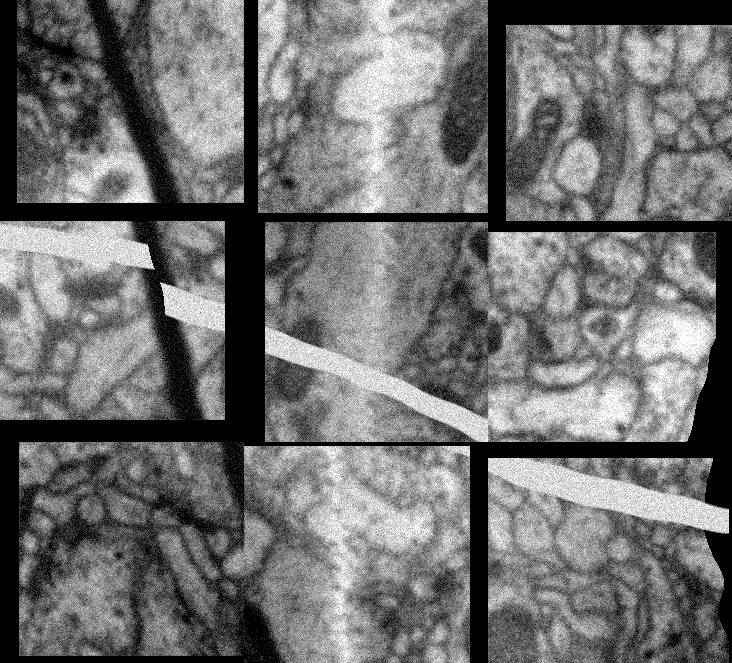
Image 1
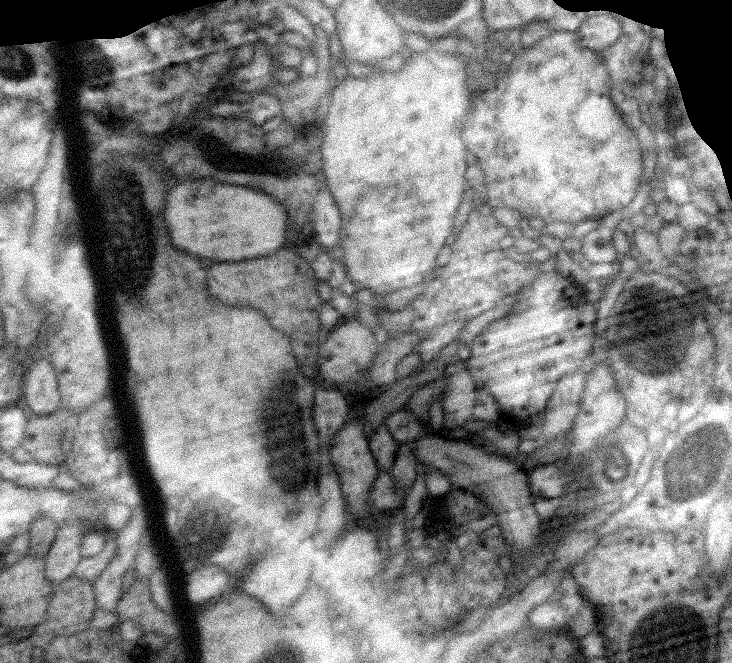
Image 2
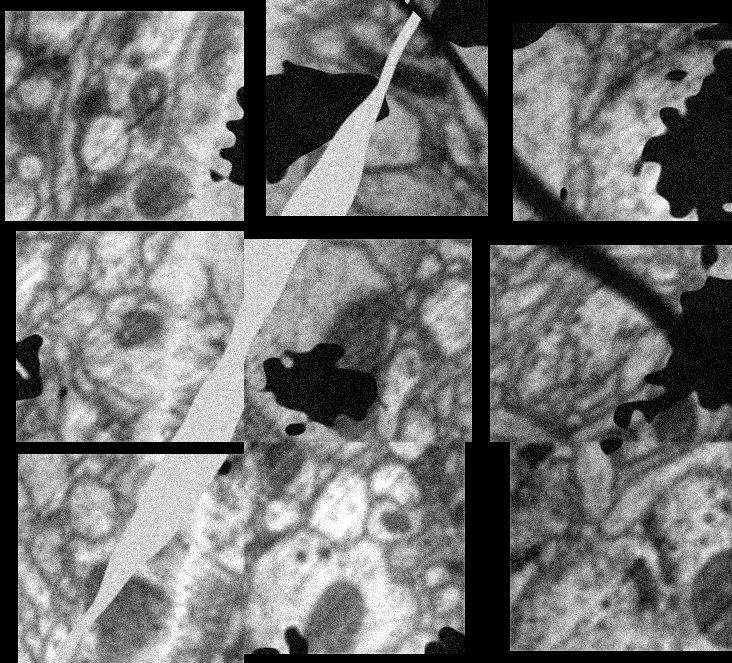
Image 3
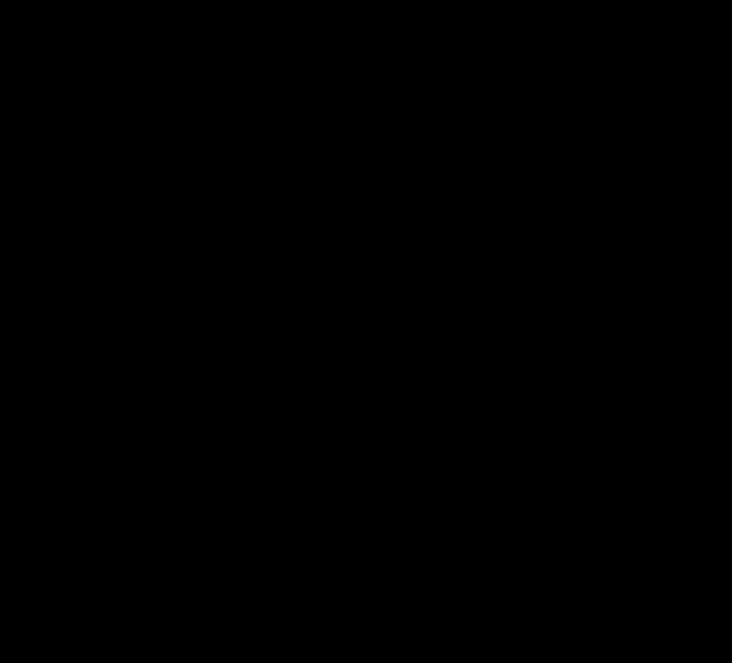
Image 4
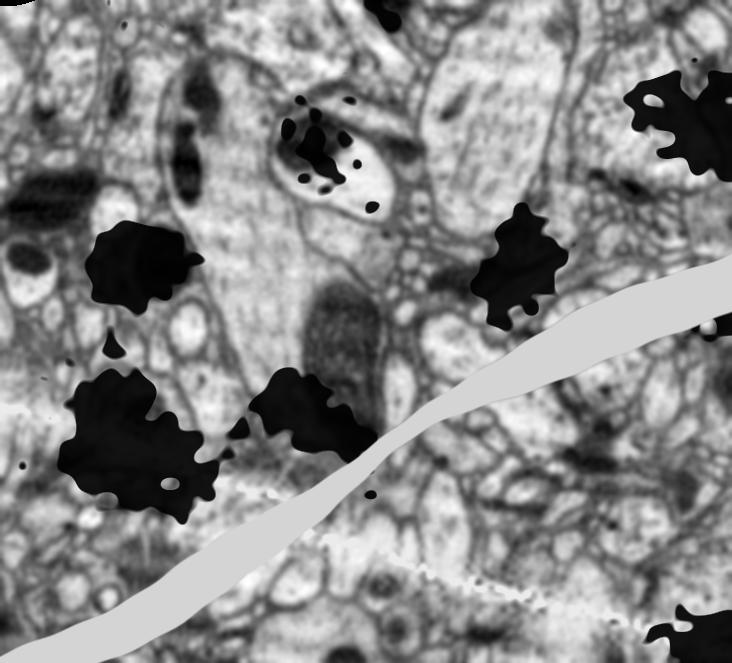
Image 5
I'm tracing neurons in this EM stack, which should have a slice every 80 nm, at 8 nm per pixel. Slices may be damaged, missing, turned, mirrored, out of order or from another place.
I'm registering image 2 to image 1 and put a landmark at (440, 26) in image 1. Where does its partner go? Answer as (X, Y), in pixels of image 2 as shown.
(168, 180)

